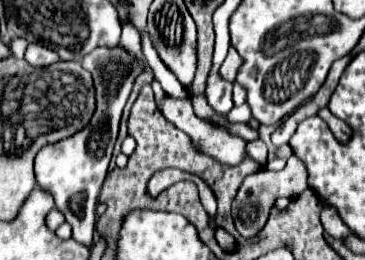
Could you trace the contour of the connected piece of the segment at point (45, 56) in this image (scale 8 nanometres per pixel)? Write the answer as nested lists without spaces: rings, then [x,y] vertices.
[[[30,43],[28,49],[26,49],[26,57],[24,57],[30,65],[34,67],[46,67],[46,65],[52,65],[56,63],[60,57],[58,53],[54,53],[52,49],[46,49],[42,45],[36,45],[36,43]]]

